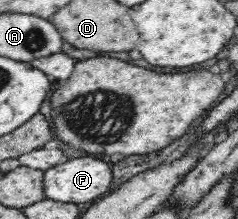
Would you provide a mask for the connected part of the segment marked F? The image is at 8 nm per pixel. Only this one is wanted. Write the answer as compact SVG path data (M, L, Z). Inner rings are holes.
M78 157L43 172L44 189L50 199L64 203L94 202L108 189L112 181L106 159Z

